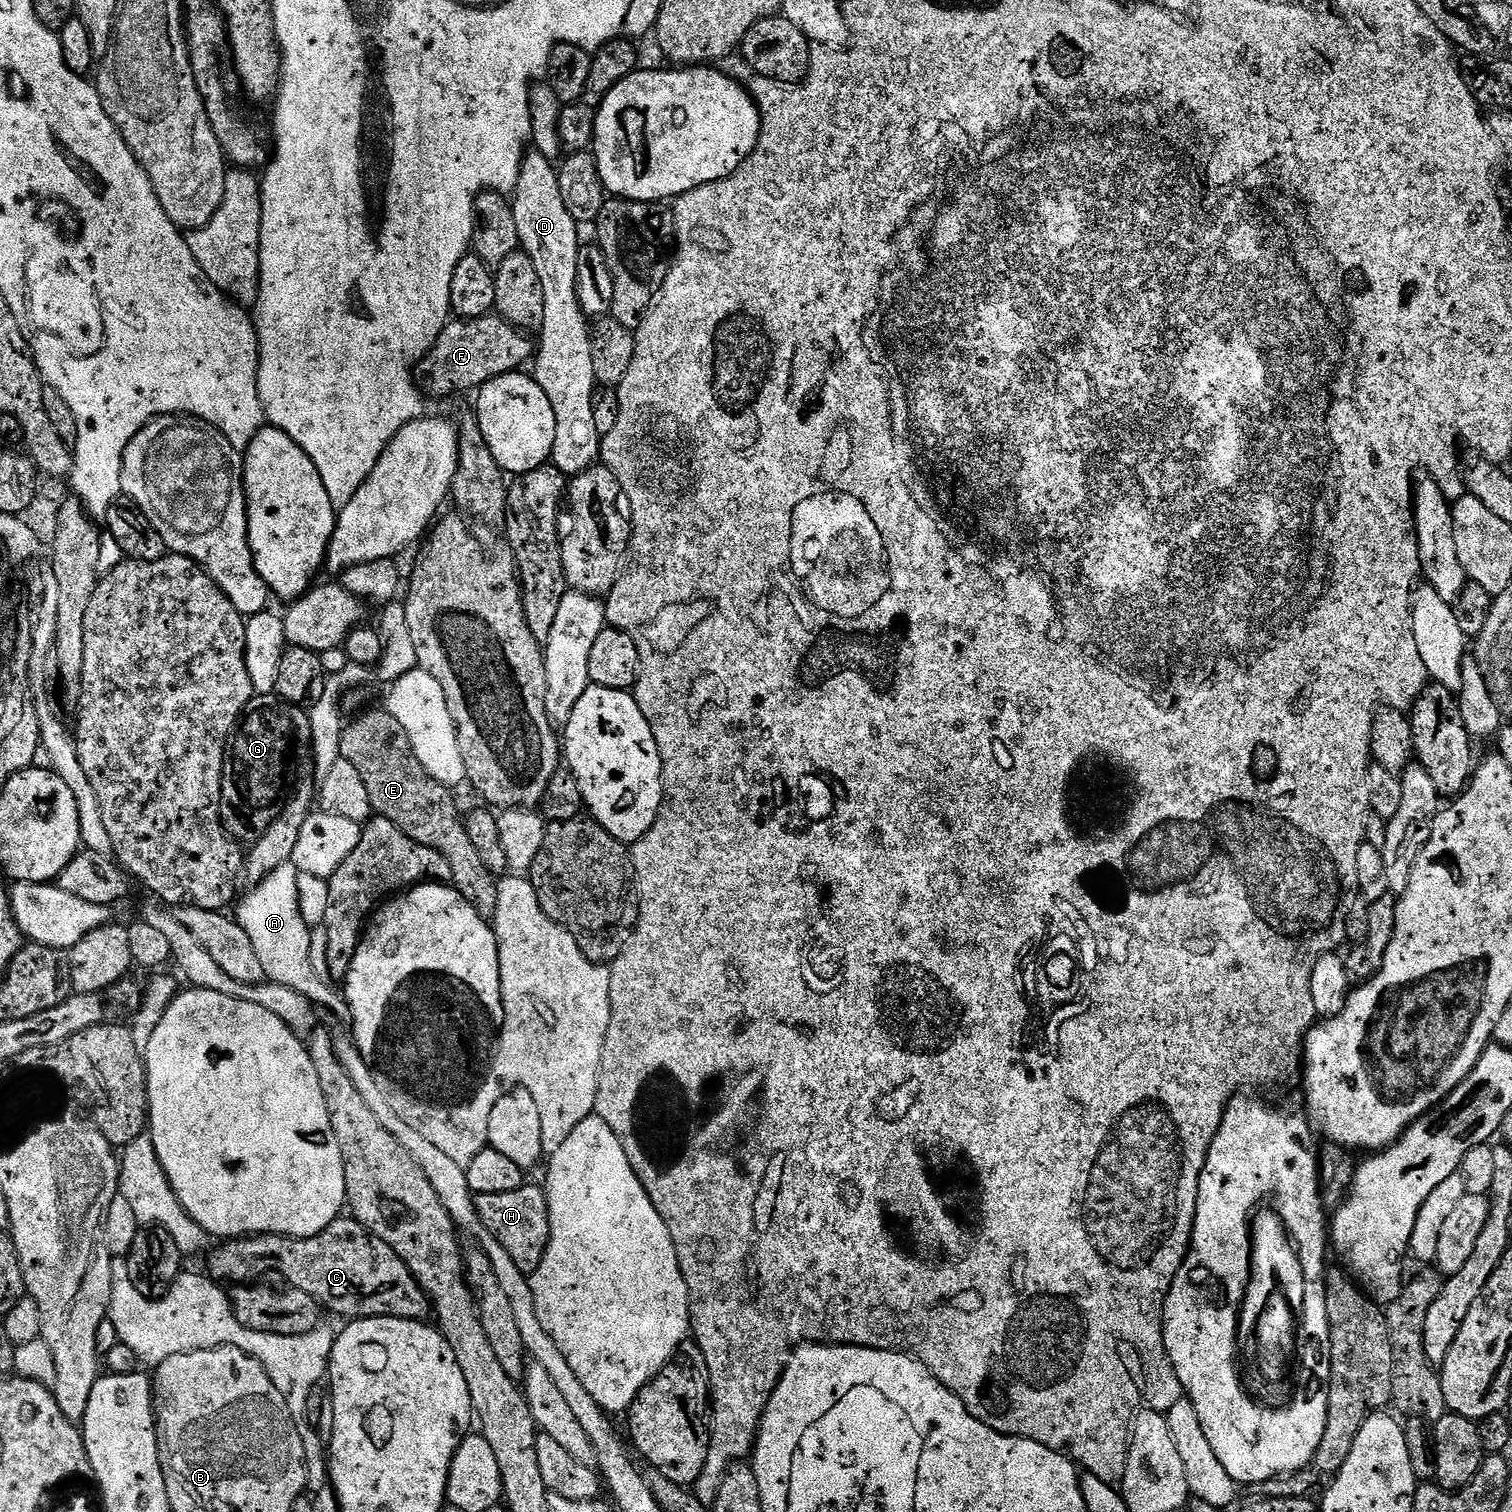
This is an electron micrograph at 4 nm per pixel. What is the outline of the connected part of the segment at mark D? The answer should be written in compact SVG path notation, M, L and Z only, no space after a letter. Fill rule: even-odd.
M532 150L525 155L518 174L518 186L510 199L514 222L518 226L520 248L534 262L534 274L538 274L538 282L542 282L544 326L539 329L538 347L534 352L534 379L542 390L546 390L550 406L554 406L556 437L550 463L565 477L571 478L600 460L602 439L598 426L594 426L592 394L598 385L592 361L590 320L578 302L581 229L562 202L557 165L547 160L541 152Z

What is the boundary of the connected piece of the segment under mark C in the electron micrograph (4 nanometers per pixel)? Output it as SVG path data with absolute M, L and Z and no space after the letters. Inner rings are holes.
M356 1219L335 1220L326 1226L326 1230L313 1236L252 1234L217 1244L207 1253L206 1272L221 1285L248 1286L267 1272L277 1272L287 1287L310 1294L321 1309L328 1311L329 1308L336 1316L357 1320L371 1316L421 1322L429 1319L429 1298L406 1263Z

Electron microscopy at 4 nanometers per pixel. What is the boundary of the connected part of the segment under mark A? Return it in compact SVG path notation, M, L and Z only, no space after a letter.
M291 861L272 870L266 878L257 881L244 898L237 903L238 910L234 912L235 919L245 930L258 962L262 964L265 977L273 984L288 985L292 990L298 990L313 1004L326 1006L328 1009L347 1015L348 1005L341 993L334 992L325 979L318 977L312 967L314 949L310 925L301 916L298 906L298 878L300 873Z

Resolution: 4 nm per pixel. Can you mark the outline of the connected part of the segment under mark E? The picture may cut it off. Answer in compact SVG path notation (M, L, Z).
M387 710L368 712L365 716L358 717L352 725L349 723L343 729L340 755L346 762L350 762L350 766L354 766L354 770L358 770L362 783L366 785L366 794L370 794L370 806L373 813L394 822L394 826L398 826L402 834L414 838L414 842L438 850L442 858L450 862L451 887L460 891L462 898L466 898L466 902L470 902L482 914L491 913L495 909L498 896L497 877L482 866L478 851L470 842L470 837L464 829L465 821L462 819L462 812L456 809L456 804L452 801L453 789L435 781L418 762L410 740L402 726L398 724L398 720Z

